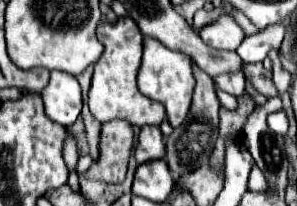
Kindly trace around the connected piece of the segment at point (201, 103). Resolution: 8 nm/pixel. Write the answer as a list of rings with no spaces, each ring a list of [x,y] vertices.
[[[192,64],[192,70],[194,70],[196,86],[194,86],[194,94],[192,94],[192,108],[188,112],[188,120],[184,120],[184,124],[180,124],[180,128],[176,128],[166,140],[166,164],[174,178],[180,178],[180,176],[200,168],[202,164],[208,164],[216,138],[218,138],[216,128],[218,128],[220,100],[214,90],[214,80],[204,70],[200,70],[196,64]]]

